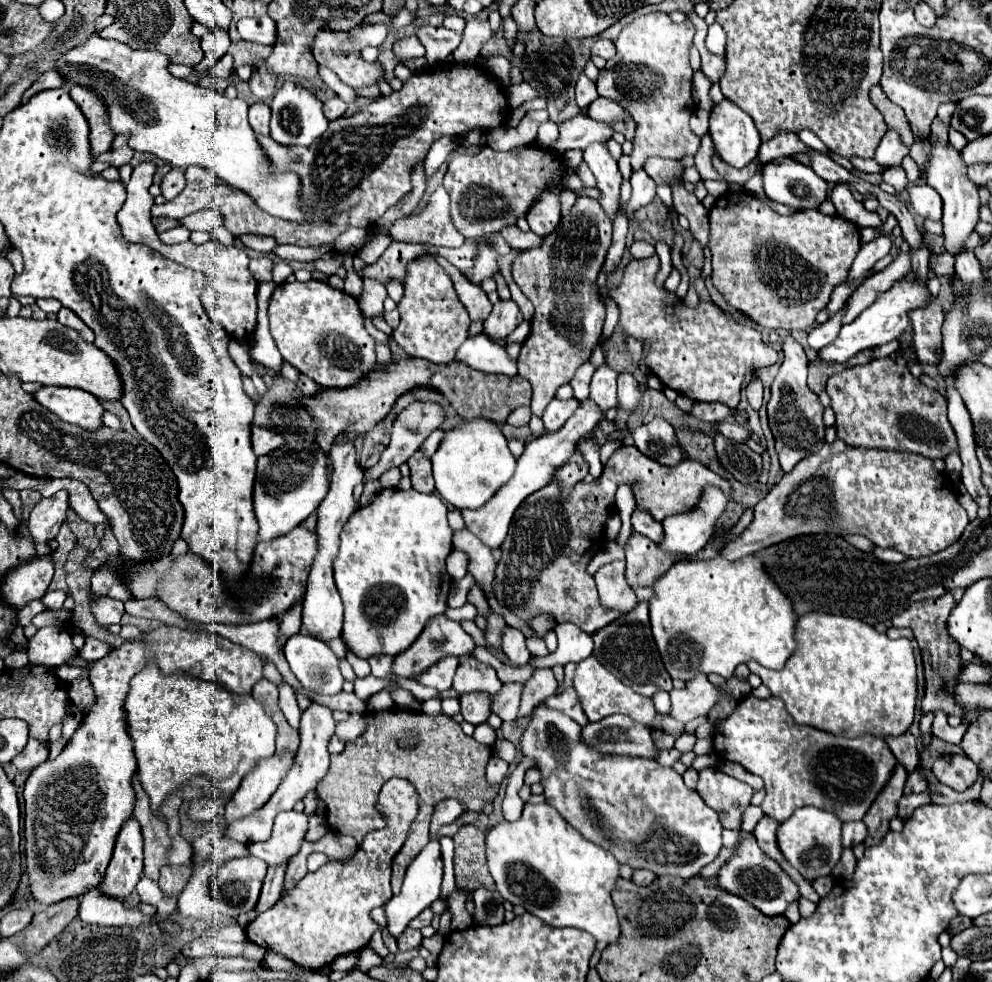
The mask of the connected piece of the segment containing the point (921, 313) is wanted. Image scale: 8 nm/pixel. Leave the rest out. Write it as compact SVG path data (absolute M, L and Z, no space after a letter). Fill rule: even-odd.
M934 299L928 307L916 309L909 314L914 329L914 347L920 362L934 365L936 353L934 349L940 347L940 327L944 321L944 309L938 299Z

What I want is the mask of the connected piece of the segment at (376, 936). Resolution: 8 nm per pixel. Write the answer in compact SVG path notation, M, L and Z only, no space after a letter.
M380 926L378 930L371 937L368 947L373 949L382 958L385 958L389 954L389 950L385 947L382 939L382 927Z

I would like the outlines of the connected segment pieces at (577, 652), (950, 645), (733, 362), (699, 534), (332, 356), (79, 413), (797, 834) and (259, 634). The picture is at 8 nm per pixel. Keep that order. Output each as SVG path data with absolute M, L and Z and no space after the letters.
M562 623L562 625L556 625L554 631L556 631L556 637L558 637L558 649L548 657L530 659L528 665L554 667L554 665L566 665L570 661L578 663L578 661L592 655L592 651L594 651L592 637L588 633L584 633L580 627Z
M944 593L944 597L938 599L928 599L928 601L918 601L912 603L904 613L894 615L892 623L894 627L910 627L914 633L914 639L918 641L920 653L922 653L922 663L924 663L924 675L926 675L926 691L922 697L922 711L938 711L942 709L946 715L963 716L964 709L954 701L952 687L958 683L958 675L962 669L962 659L960 659L960 645L952 641L952 637L946 631L946 619L950 611L954 609L954 597L950 593Z
M658 255L636 259L626 267L622 285L616 291L608 291L620 307L622 329L626 335L650 343L646 365L666 387L690 397L692 401L724 403L734 409L740 401L740 387L746 369L770 367L776 363L778 353L764 345L762 335L756 329L736 323L712 303L700 301L698 307L690 309L676 293L658 289L654 285L658 267Z
M706 485L702 495L700 495L700 501L686 513L678 513L678 515L670 515L662 521L664 525L664 541L660 543L660 547L664 551L670 551L670 553L686 553L686 555L694 555L698 553L710 539L712 539L712 533L714 533L714 525L716 521L722 517L722 513L726 511L728 507L728 497L724 495L724 491L716 485Z
M322 281L280 283L270 297L268 317L270 317L270 333L276 341L282 357L288 363L292 363L300 373L314 379L320 387L342 389L342 387L354 385L356 381L360 381L360 377L364 377L368 371L372 371L376 367L374 339L364 329L358 301L344 291L332 289L328 283L322 283Z
M44 385L36 389L32 397L66 423L80 425L84 429L98 429L102 425L100 417L104 409L100 401L82 389Z
M800 807L790 815L790 819L778 825L776 843L784 859L792 867L796 867L804 875L804 879L814 881L822 875L830 875L834 865L840 859L840 853L842 853L840 827L842 827L842 821L834 813L818 807Z
M266 619L266 621L252 623L252 625L222 625L222 623L206 623L206 625L202 625L200 623L200 631L218 633L218 635L222 635L222 637L234 641L234 643L250 647L258 655L264 655L264 657L272 659L276 669L284 675L286 683L300 689L298 681L290 673L290 667L288 667L286 659L282 657L282 653L278 649L278 643L276 643L278 627L280 627L278 619Z

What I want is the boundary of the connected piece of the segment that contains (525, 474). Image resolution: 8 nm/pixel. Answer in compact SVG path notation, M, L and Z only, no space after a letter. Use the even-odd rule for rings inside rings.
M582 399L580 401L580 407L574 411L574 415L564 423L564 427L556 433L546 433L544 437L538 437L534 441L530 441L522 453L522 457L518 459L518 465L516 465L516 471L512 475L512 479L508 481L508 485L504 485L496 497L492 497L488 503L484 503L482 507L478 509L464 509L462 511L462 517L466 521L466 527L476 533L476 537L480 537L488 547L500 547L502 541L506 539L506 533L508 533L508 527L510 527L510 521L512 521L512 515L516 511L516 507L534 491L542 489L544 485L548 485L556 473L558 467L562 467L566 461L570 461L570 457L574 455L576 451L576 445L582 437L590 435L594 431L594 427L600 423L602 419L602 409L590 399Z

